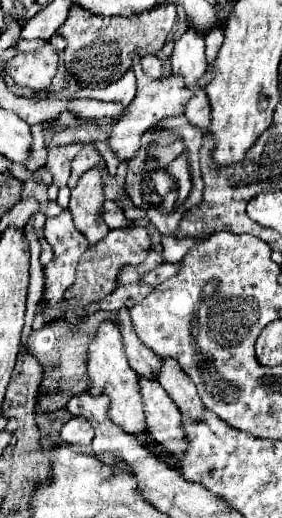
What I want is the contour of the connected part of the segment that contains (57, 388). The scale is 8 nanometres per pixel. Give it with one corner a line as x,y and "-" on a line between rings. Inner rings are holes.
100,311
100,313
86,317
82,323
70,323
66,319
56,319
52,323
46,323
42,329
30,333
28,343
24,345
24,351
34,355
34,359
38,359
42,367
42,381
38,387
38,409
42,413
56,413
64,409
66,403
74,395
80,395
90,387
90,381
86,379
86,349
88,349
88,343
96,327
104,319
116,321
116,313

